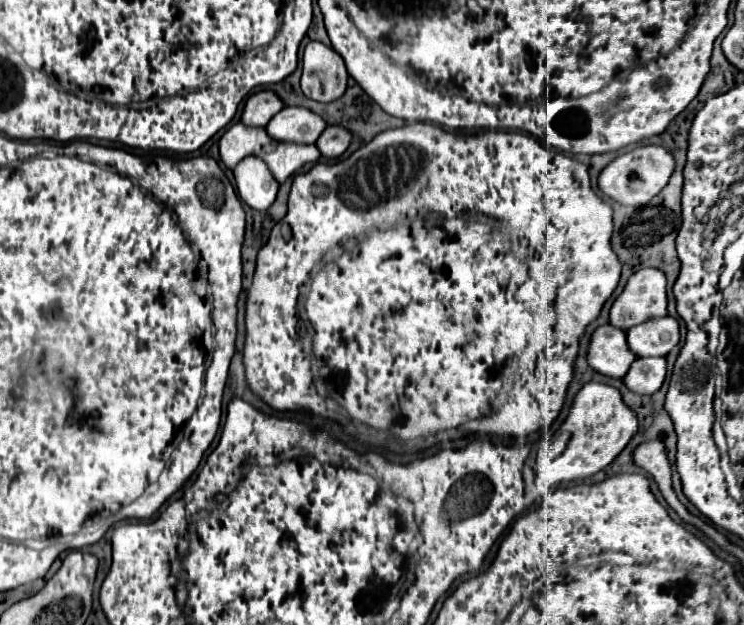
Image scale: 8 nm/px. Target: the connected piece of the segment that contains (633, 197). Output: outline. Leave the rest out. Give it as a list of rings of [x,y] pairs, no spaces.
[[[643,145],[643,147],[637,147],[633,151],[627,151],[627,153],[619,155],[617,159],[613,159],[605,167],[599,175],[599,189],[609,199],[613,199],[621,205],[643,207],[667,185],[667,181],[673,173],[673,167],[675,167],[673,155],[665,147],[661,147],[661,145]]]

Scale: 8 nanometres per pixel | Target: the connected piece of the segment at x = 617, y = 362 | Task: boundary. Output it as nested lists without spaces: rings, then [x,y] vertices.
[[[609,323],[597,327],[595,333],[591,335],[587,361],[595,371],[607,377],[623,379],[631,363],[635,361],[635,355],[627,345],[625,331]]]

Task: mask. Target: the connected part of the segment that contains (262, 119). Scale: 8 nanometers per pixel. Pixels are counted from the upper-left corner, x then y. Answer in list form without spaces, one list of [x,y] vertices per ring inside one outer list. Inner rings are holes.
[[[259,91],[251,95],[245,103],[241,121],[245,125],[255,125],[255,127],[265,127],[273,115],[277,115],[285,103],[273,93],[273,91]]]

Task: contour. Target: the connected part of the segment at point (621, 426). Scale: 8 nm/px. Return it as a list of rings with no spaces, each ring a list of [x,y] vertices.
[[[591,381],[577,393],[563,427],[571,431],[567,449],[561,453],[561,457],[555,457],[549,463],[537,463],[537,497],[549,493],[559,485],[568,485],[569,481],[576,481],[572,483],[577,485],[587,483],[587,477],[607,467],[637,433],[637,415],[625,405],[621,393],[615,387]]]

